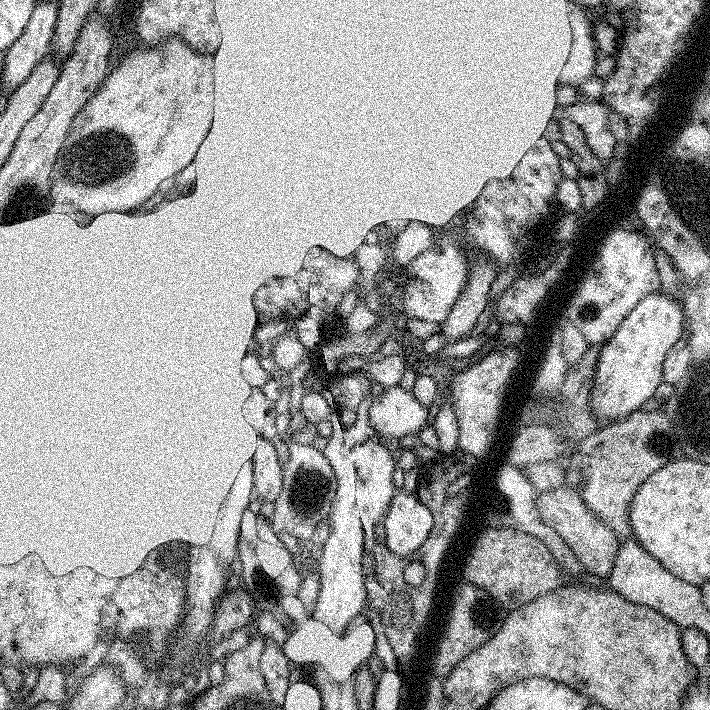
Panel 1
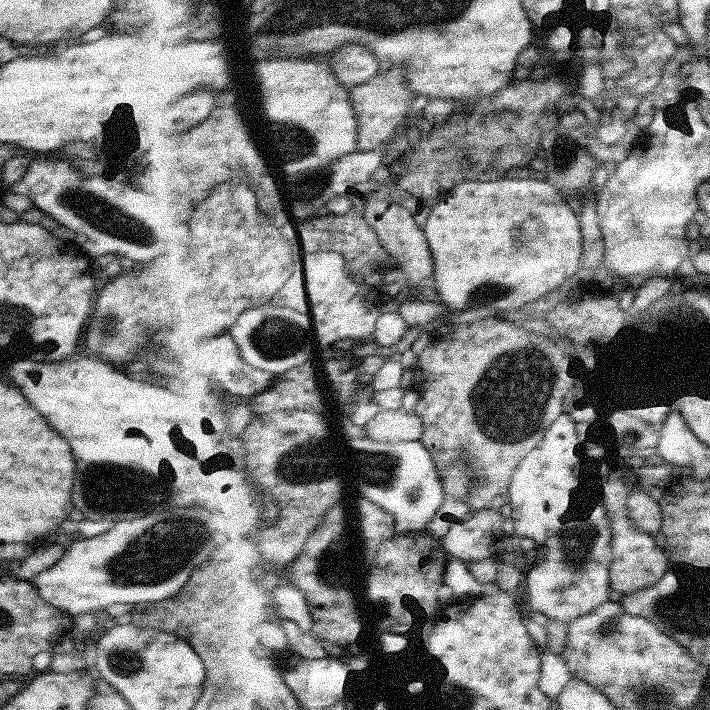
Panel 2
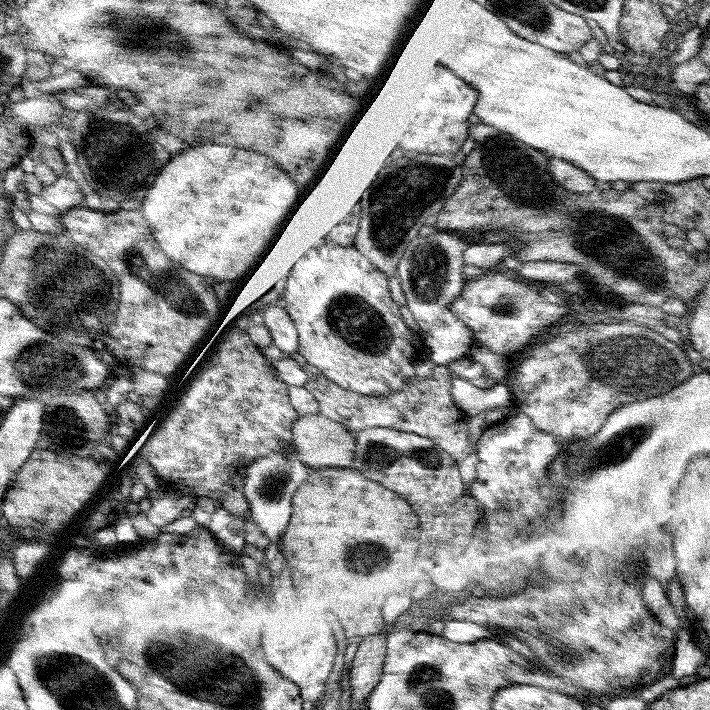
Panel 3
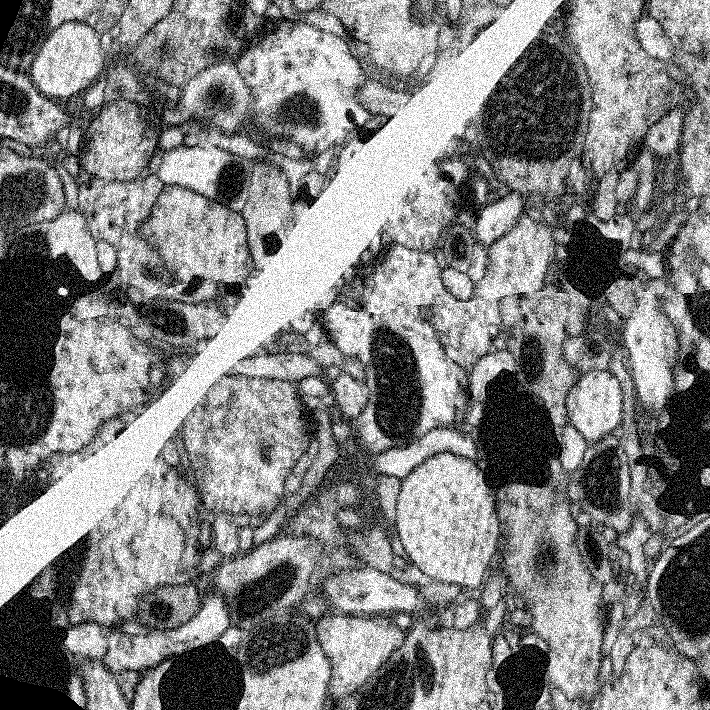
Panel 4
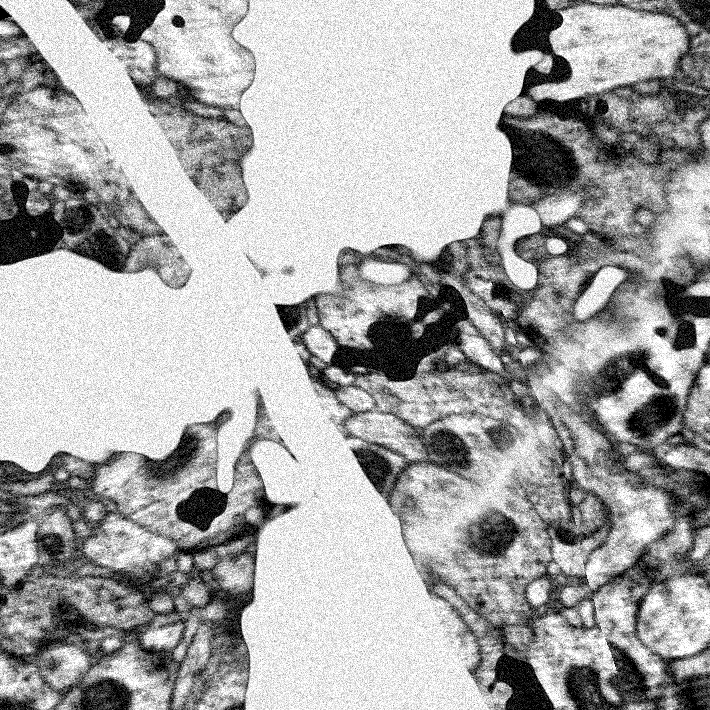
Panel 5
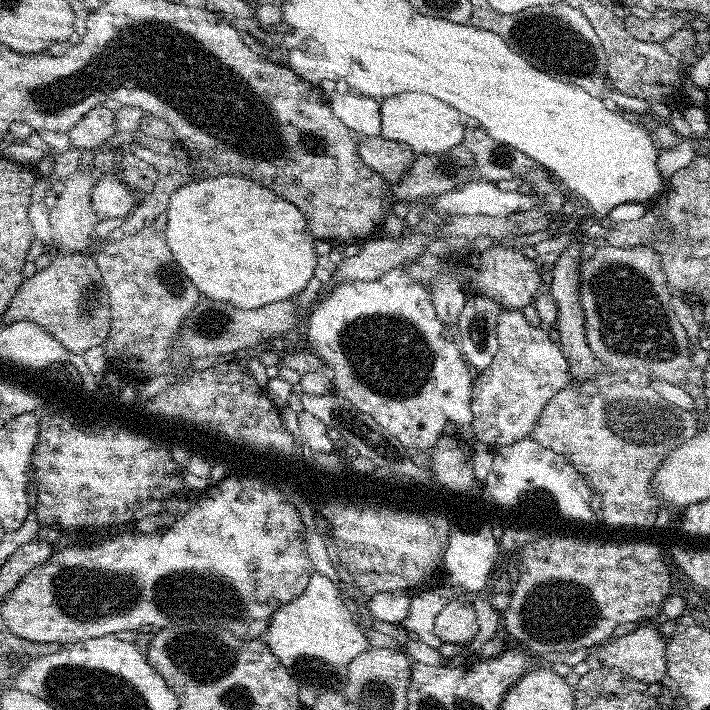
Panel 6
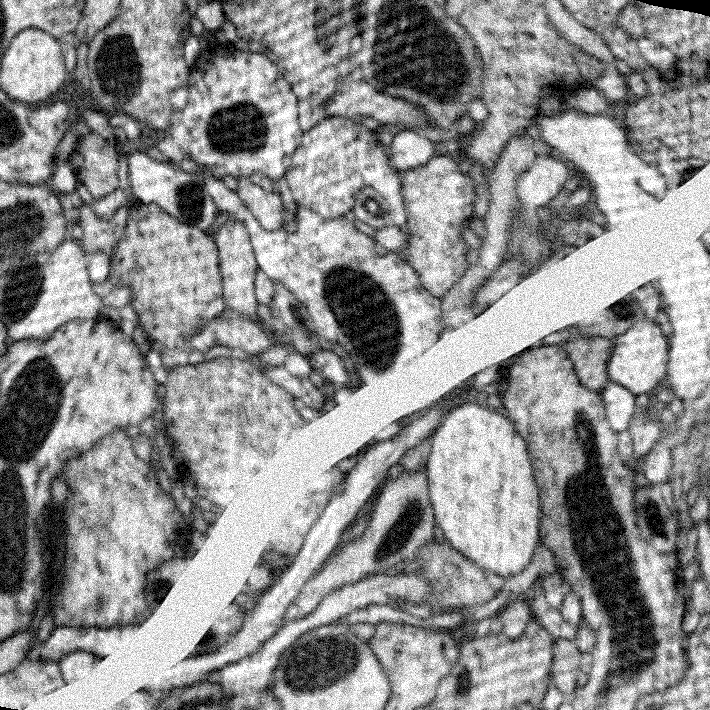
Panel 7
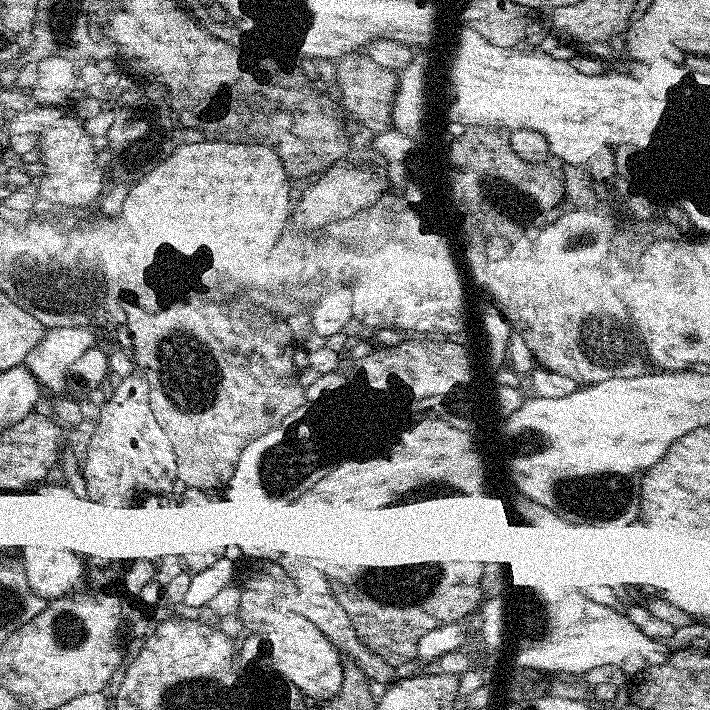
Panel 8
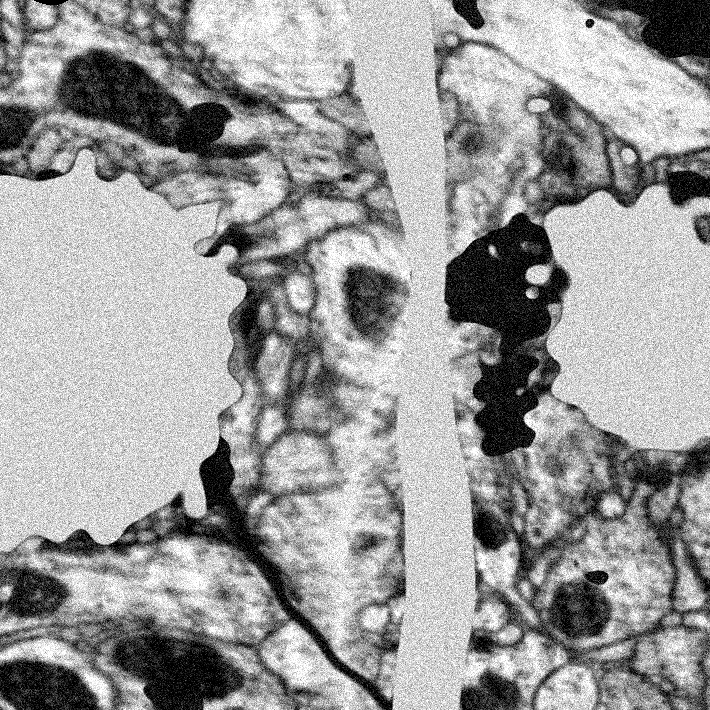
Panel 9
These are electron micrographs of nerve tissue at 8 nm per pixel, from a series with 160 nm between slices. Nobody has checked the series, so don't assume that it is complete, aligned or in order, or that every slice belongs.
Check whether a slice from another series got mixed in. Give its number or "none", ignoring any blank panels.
1

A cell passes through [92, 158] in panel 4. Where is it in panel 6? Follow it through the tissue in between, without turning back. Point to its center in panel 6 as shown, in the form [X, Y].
[458, 623]

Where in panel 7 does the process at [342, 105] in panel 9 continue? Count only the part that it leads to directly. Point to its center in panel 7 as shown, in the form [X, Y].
[590, 353]

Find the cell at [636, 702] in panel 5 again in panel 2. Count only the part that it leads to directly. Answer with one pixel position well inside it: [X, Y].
[321, 683]

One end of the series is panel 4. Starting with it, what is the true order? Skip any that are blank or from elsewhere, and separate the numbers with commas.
4, 7, 6, 9, 3, 5, 8, 2

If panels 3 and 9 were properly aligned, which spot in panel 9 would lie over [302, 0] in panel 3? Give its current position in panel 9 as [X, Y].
[230, 46]

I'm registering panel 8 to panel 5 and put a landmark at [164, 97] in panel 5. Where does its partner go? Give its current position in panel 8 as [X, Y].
[224, 21]

